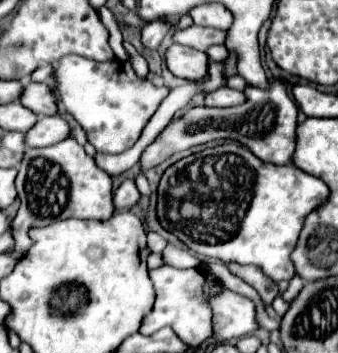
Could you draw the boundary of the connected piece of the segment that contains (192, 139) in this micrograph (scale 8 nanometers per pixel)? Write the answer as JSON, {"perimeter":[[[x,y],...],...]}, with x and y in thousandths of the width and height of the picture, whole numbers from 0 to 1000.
{"perimeter":[[[796,221],[790,249],[760,249],[760,244],[731,238],[719,266],[725,266],[725,289],[713,300],[689,300],[689,306],[571,300],[571,306],[547,306],[524,340],[506,340],[500,357],[476,368],[464,397],[453,397],[417,436],[417,453],[411,453],[417,487],[399,504],[417,550],[432,558],[447,552],[441,516],[429,504],[429,482],[488,459],[512,431],[536,431],[536,425],[553,425],[565,414],[607,408],[624,397],[654,397],[654,391],[707,397],[778,459],[855,465],[867,442],[867,419],[873,419],[879,300],[849,261],[849,238],[831,221]]]}

